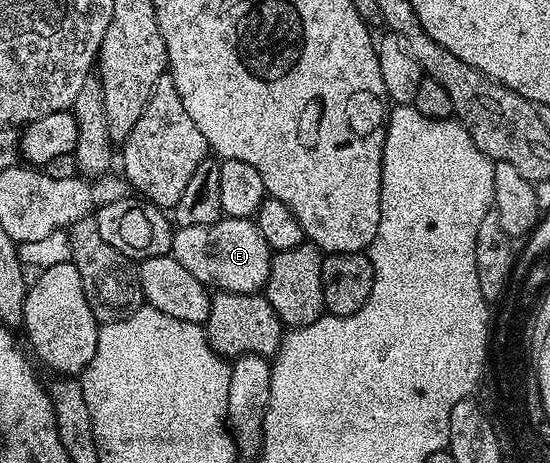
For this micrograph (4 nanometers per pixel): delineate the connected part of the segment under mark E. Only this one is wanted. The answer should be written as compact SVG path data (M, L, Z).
M222 216L215 225L198 225L197 227L178 226L173 232L173 243L171 244L170 256L175 257L177 263L181 263L181 267L185 267L185 271L189 271L200 283L202 283L202 285L208 286L212 290L220 293L257 293L266 286L267 280L269 279L269 267L271 266L273 251L265 243L265 235L261 235L261 231L256 227L254 220L246 217Z

